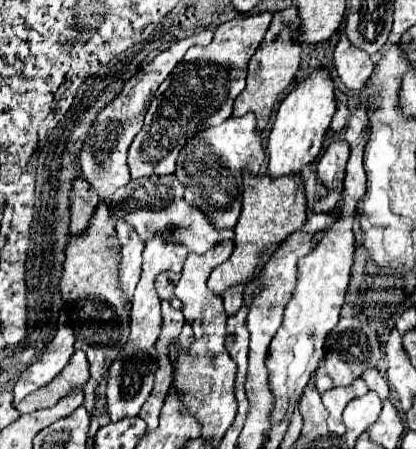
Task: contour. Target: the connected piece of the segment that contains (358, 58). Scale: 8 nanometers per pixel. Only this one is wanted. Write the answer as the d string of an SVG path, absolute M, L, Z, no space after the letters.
M342 35L334 49L334 69L338 71L340 81L348 89L358 91L370 79L374 71L374 63L370 61L370 55L364 49L354 47L348 41L348 37Z

